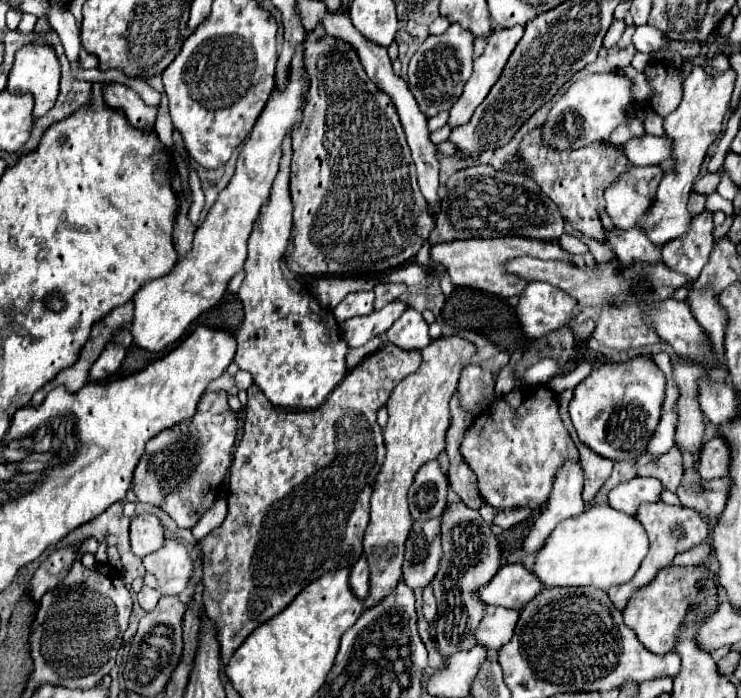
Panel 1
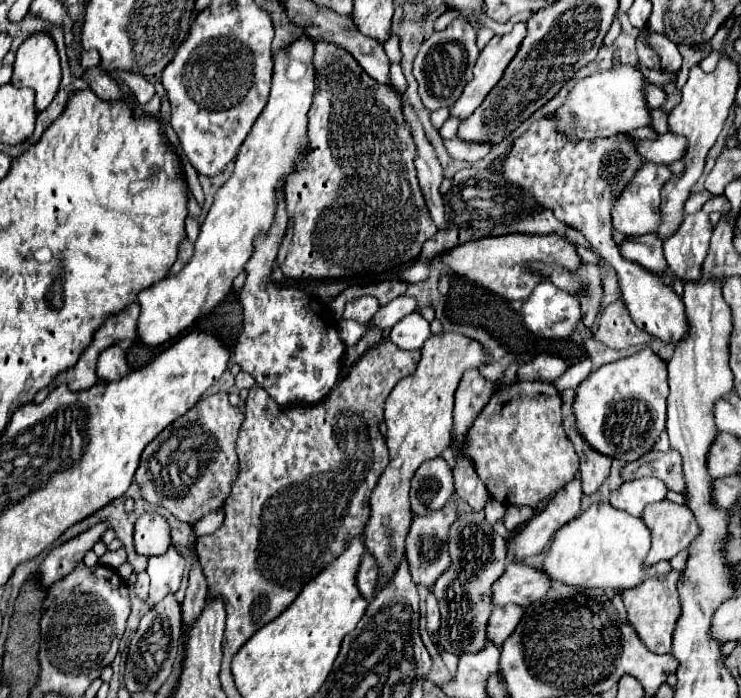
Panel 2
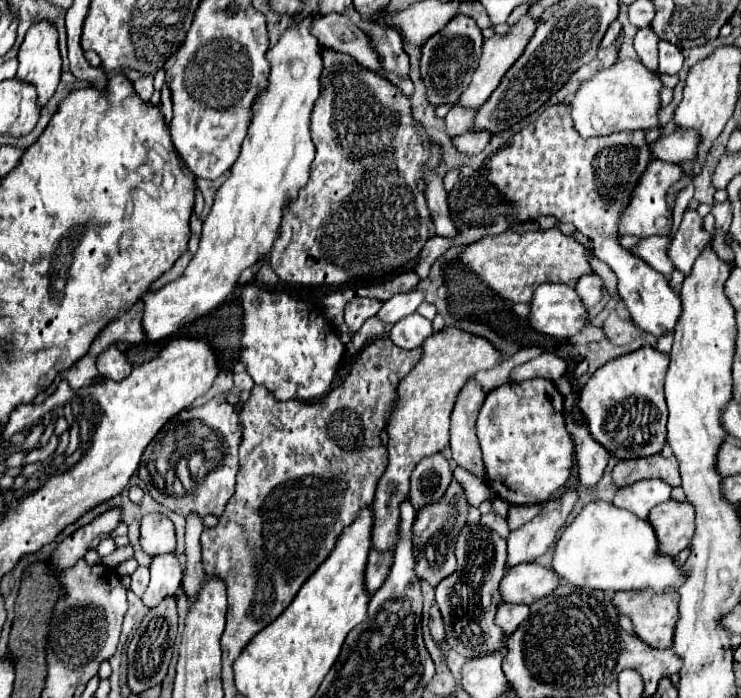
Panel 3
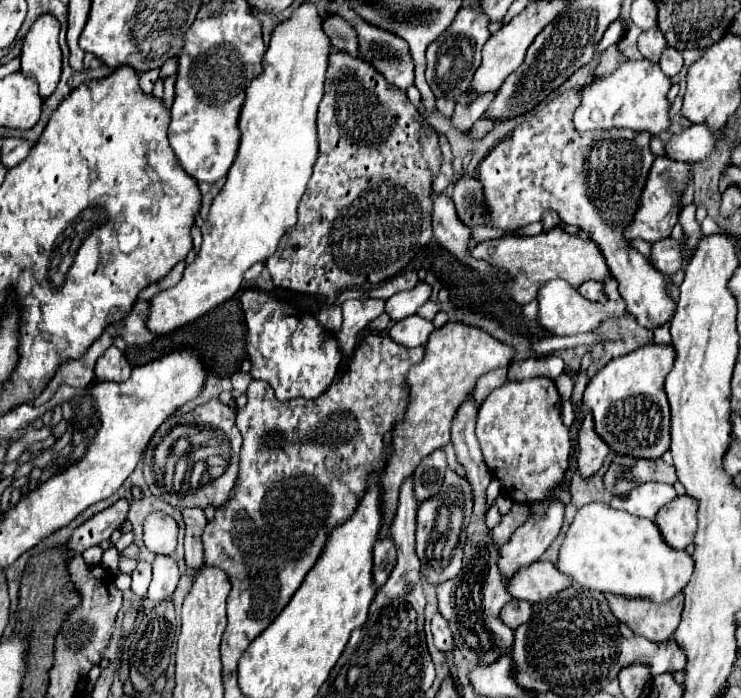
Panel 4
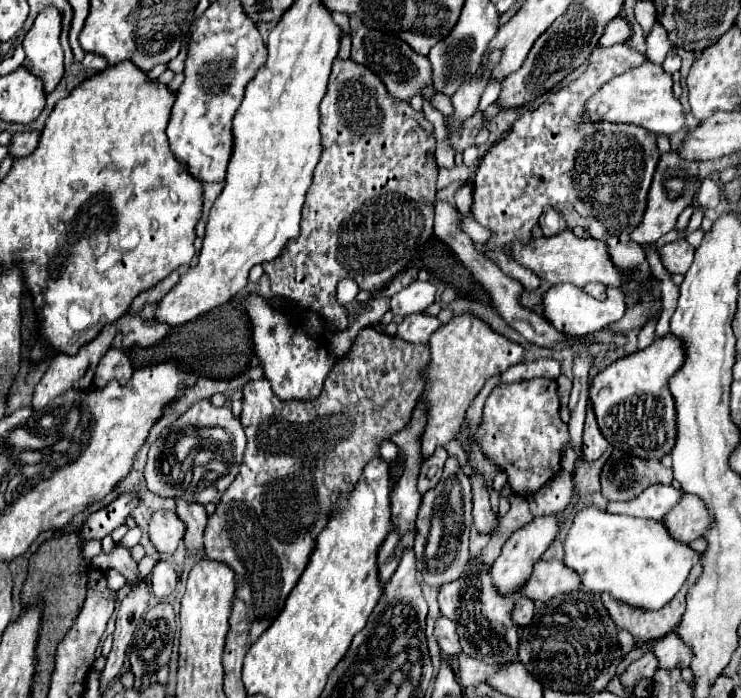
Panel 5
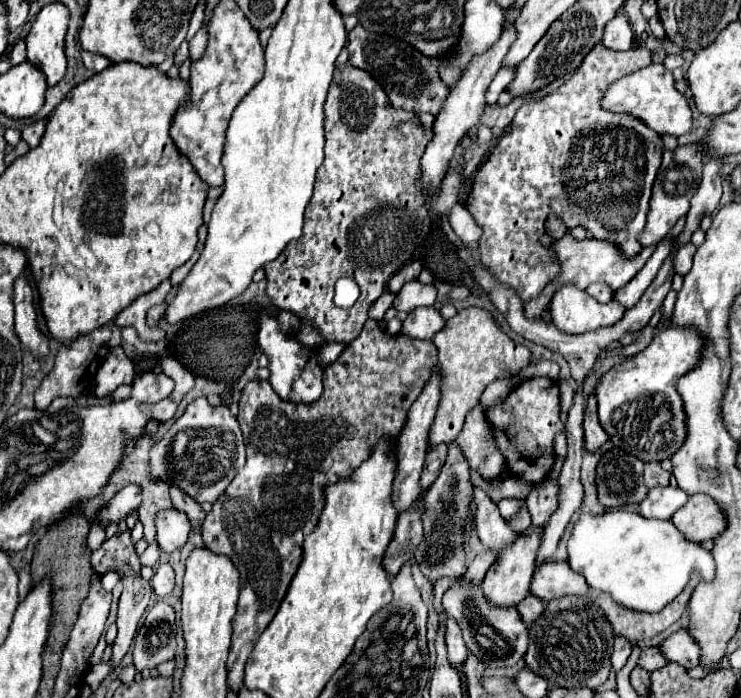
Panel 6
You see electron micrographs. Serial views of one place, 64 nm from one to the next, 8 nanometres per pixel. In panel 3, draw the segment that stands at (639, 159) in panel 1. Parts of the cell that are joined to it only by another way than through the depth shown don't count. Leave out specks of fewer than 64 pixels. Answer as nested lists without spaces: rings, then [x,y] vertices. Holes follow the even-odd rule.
[[[674,130],[672,134],[664,134],[650,144],[650,154],[670,164],[684,164],[696,158],[698,142],[700,136],[694,130]]]

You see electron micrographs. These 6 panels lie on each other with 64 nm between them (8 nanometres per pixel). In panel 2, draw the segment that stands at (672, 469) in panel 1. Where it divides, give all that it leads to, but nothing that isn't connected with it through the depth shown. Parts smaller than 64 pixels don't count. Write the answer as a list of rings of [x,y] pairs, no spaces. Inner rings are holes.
[[[652,450],[650,454],[644,454],[642,458],[626,464],[622,470],[624,480],[636,480],[642,476],[654,476],[660,478],[668,490],[684,492],[684,472],[682,472],[682,458],[676,450],[658,452]]]

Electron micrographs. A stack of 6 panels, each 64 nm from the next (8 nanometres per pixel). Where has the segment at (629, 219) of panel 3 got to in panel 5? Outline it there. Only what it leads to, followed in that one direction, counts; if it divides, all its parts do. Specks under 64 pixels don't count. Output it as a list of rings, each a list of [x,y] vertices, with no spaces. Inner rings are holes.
[[[666,152],[660,156],[650,190],[648,190],[648,200],[646,200],[646,210],[642,216],[642,222],[636,226],[636,230],[632,230],[630,238],[638,244],[654,244],[658,242],[664,234],[668,234],[670,230],[674,230],[676,220],[680,216],[680,212],[692,204],[692,196],[694,196],[694,182],[698,176],[698,162],[688,162],[684,158],[680,158],[676,152]],[[676,176],[684,178],[684,186],[676,186]]]

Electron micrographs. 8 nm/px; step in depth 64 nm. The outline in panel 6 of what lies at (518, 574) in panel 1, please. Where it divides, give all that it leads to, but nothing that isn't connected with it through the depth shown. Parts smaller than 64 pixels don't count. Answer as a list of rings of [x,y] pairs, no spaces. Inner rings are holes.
[[[542,562],[532,578],[530,594],[548,602],[550,598],[560,598],[568,594],[584,596],[588,594],[588,584],[584,582],[582,574],[576,574],[568,562]]]

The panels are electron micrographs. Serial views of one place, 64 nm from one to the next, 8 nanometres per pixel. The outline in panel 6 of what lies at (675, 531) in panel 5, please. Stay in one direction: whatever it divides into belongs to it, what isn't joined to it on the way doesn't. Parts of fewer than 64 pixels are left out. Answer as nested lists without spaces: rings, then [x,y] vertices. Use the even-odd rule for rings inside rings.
[[[704,494],[690,496],[688,502],[672,516],[674,526],[690,542],[712,540],[724,530],[724,512]]]

